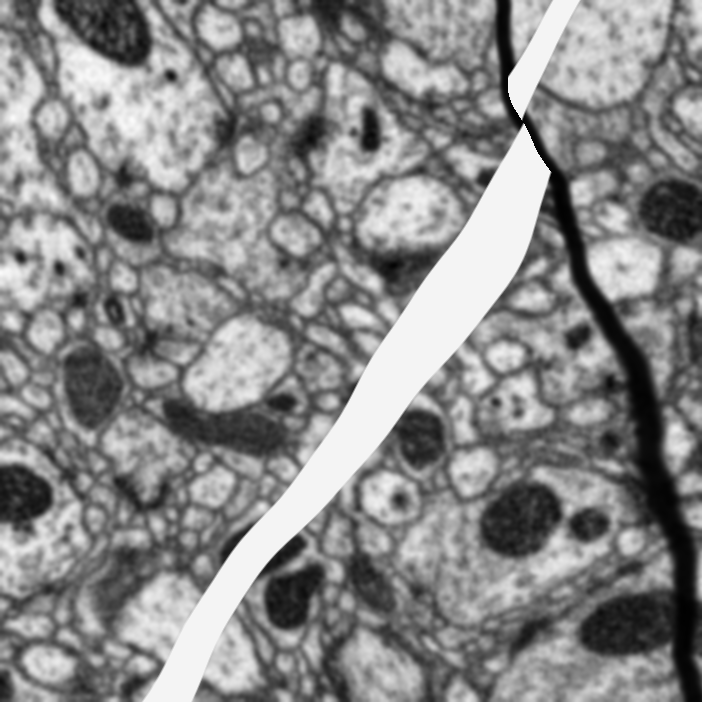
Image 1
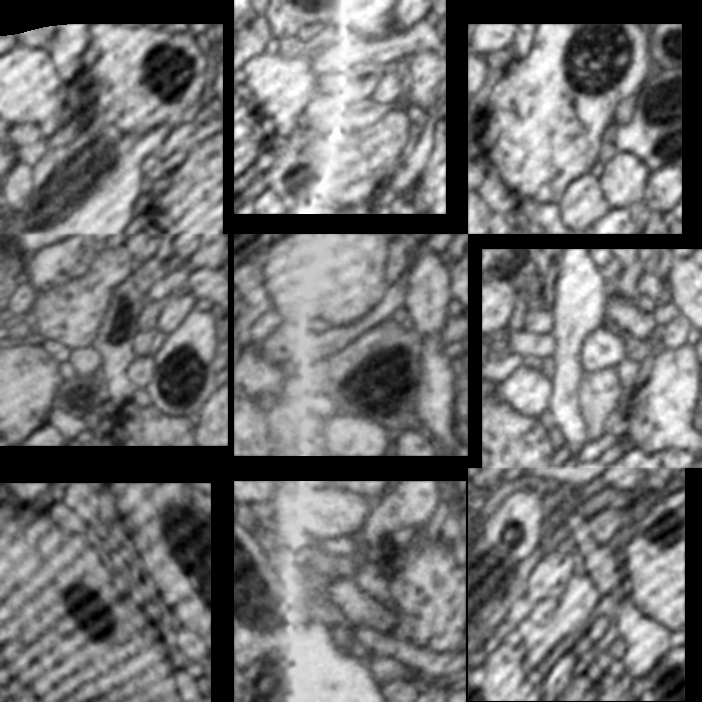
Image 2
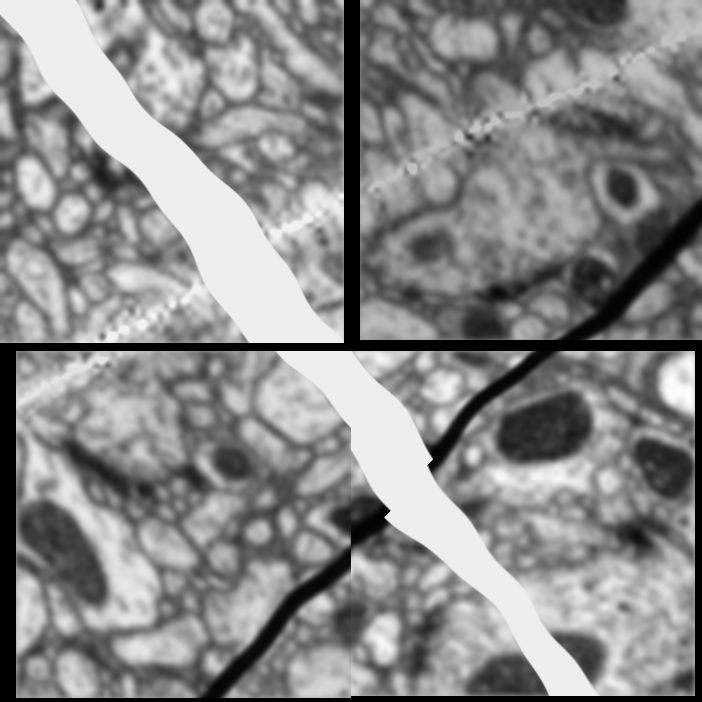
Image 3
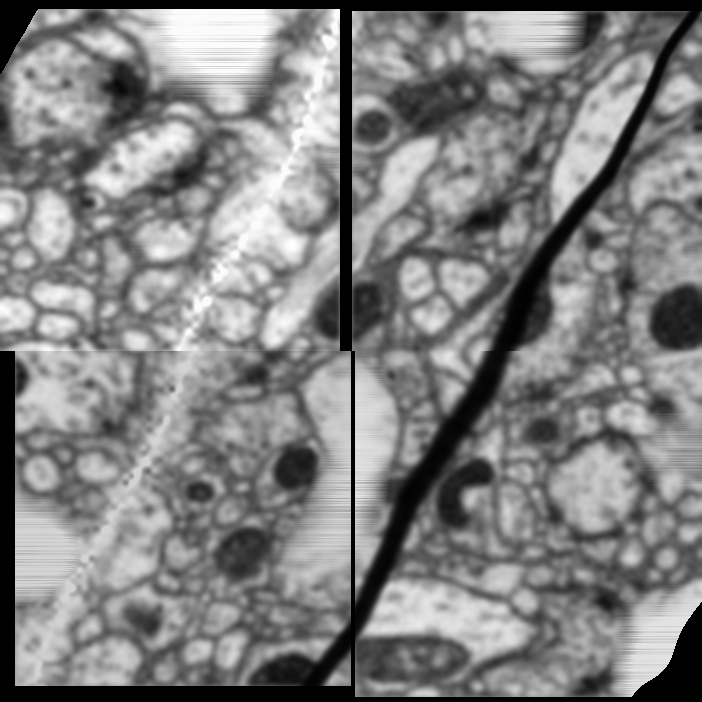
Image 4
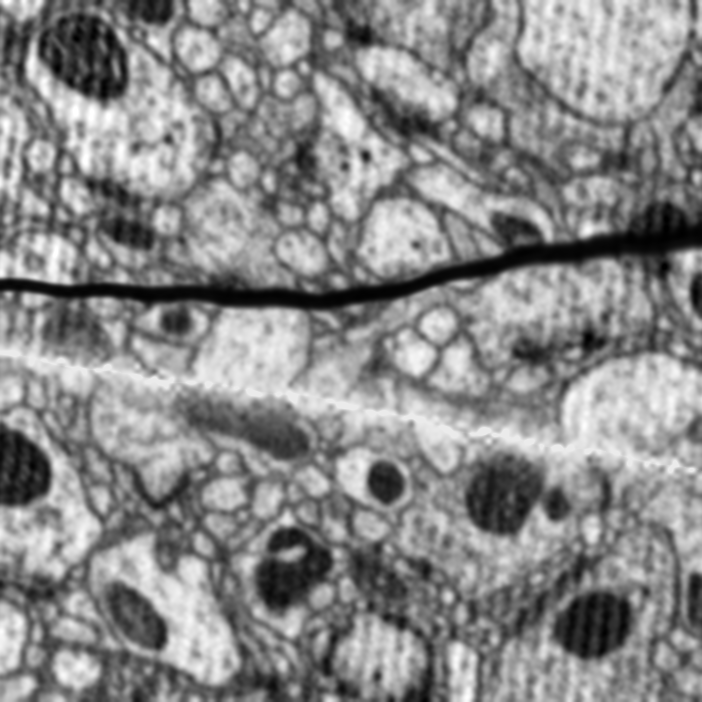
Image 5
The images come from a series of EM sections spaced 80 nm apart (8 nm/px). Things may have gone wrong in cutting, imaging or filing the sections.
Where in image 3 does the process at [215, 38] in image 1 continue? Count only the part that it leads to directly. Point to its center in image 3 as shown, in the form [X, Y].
[212, 19]

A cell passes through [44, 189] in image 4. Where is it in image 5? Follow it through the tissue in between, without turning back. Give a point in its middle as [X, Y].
[291, 38]

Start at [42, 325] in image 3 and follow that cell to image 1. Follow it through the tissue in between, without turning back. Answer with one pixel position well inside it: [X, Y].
[49, 329]

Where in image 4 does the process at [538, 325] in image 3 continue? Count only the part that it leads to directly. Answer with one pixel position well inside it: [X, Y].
[416, 278]

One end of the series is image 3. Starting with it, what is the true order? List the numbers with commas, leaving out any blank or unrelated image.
3, 2, 4, 5, 1

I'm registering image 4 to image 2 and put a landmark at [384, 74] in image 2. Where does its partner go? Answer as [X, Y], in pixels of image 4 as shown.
[182, 480]

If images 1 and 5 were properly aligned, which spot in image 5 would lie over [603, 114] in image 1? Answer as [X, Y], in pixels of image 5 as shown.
[612, 125]

